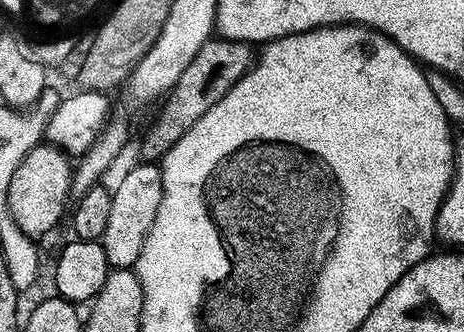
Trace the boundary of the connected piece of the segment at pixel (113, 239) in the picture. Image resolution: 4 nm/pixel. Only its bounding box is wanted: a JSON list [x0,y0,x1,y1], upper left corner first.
[100,163,161,269]

